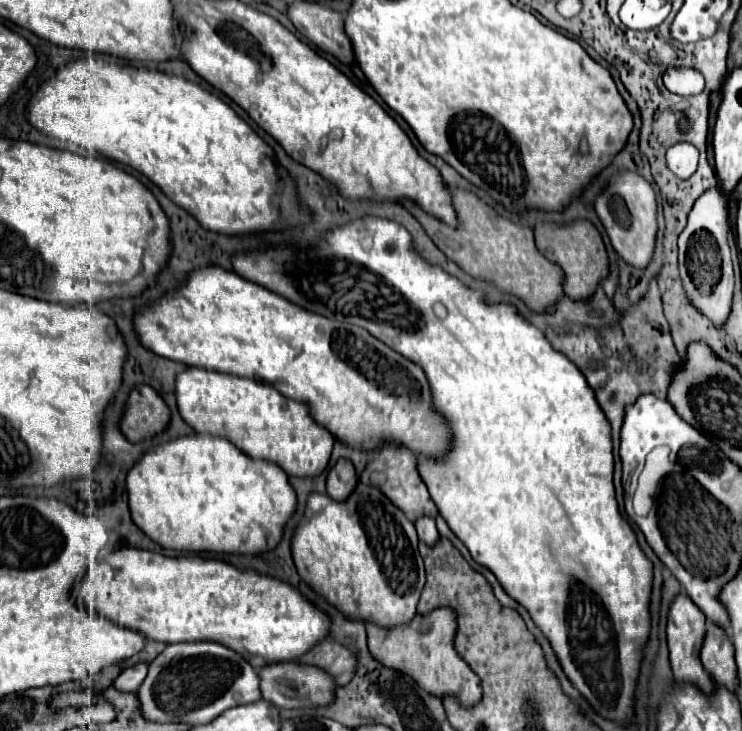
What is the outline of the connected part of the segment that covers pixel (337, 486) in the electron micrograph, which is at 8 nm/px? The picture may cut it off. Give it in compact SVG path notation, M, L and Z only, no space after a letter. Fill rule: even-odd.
M339 459L327 475L327 495L331 495L333 499L345 499L347 493L353 491L355 483L357 483L357 475L351 461Z

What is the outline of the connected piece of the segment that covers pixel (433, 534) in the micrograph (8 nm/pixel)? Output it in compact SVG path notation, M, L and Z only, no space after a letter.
M421 515L415 521L415 527L417 527L419 539L423 539L427 545L433 545L439 539L439 533L437 533L437 527L435 527L435 519L429 517L429 515Z

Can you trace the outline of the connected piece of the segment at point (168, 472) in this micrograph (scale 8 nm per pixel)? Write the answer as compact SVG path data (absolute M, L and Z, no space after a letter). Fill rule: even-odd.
M189 433L189 435L181 435L175 437L167 443L161 445L153 445L151 449L147 449L137 461L135 465L127 471L127 493L129 493L129 509L131 509L131 517L135 521L135 525L149 535L153 541L157 541L163 547L169 549L187 549L187 551L225 551L225 553L261 553L261 551L269 551L273 549L281 535L283 535L283 527L287 523L287 519L291 517L291 513L295 511L295 491L289 485L287 473L277 465L271 463L267 459L253 459L249 455L245 455L239 447L235 447L231 441L227 441L221 435L213 435L213 433Z

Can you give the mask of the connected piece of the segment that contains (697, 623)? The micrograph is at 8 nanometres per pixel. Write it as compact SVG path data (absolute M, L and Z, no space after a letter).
M679 593L671 605L669 605L669 615L667 615L667 643L669 643L669 653L671 653L671 669L677 681L691 681L697 683L705 693L711 691L711 679L707 671L701 665L699 651L705 635L705 615L699 611L699 607L685 595Z

